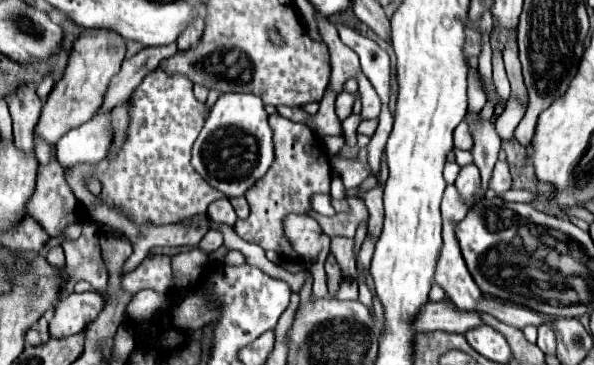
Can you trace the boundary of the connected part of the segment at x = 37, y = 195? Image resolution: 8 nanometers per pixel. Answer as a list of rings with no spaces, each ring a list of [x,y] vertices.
[[[53,157],[49,165],[39,165],[27,211],[41,223],[49,237],[59,235],[69,223],[77,221],[77,201],[65,183],[57,157]]]

